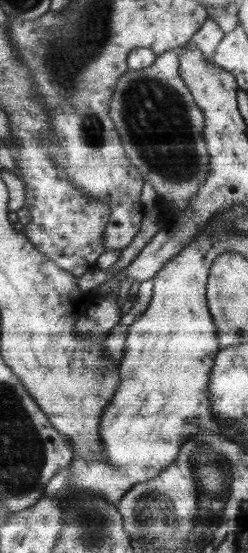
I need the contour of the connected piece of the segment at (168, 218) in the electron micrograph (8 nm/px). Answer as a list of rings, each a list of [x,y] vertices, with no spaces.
[[[208,19],[199,28],[199,31],[194,33],[189,42],[161,53],[156,57],[151,67],[145,67],[138,71],[128,69],[117,81],[115,92],[111,97],[109,118],[113,121],[115,129],[119,133],[119,139],[123,143],[125,153],[127,153],[127,159],[131,161],[134,169],[139,171],[144,181],[148,181],[155,188],[158,206],[161,209],[161,221],[163,221],[165,228],[171,228],[175,225],[179,215],[187,209],[187,203],[197,196],[211,172],[207,142],[205,142],[205,136],[202,136],[205,119],[201,109],[195,104],[185,81],[181,80],[180,54],[183,49],[189,50],[194,46],[194,49],[198,50],[205,59],[211,60],[216,53],[219,42],[224,39],[225,35],[226,33],[216,21]]]

